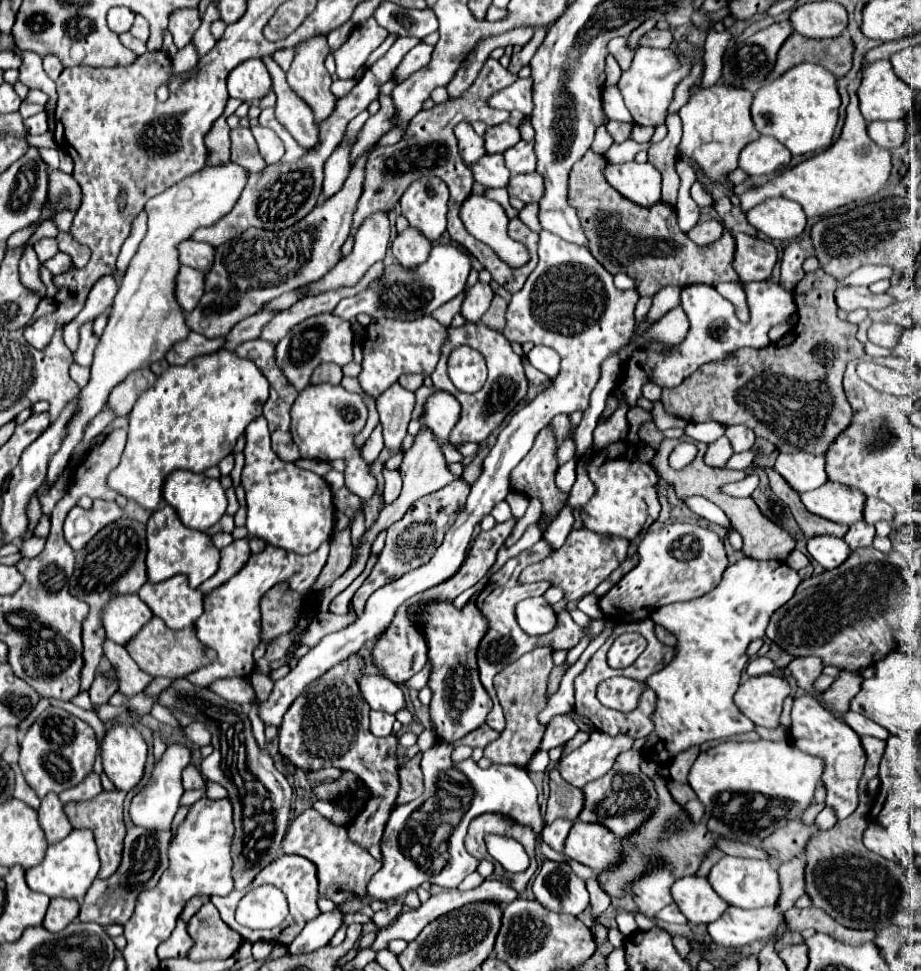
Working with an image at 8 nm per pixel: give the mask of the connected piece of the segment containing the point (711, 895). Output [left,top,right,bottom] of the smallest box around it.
[672,875,728,925]

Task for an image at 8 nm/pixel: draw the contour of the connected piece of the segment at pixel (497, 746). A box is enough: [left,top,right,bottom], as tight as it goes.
[484,647,552,767]

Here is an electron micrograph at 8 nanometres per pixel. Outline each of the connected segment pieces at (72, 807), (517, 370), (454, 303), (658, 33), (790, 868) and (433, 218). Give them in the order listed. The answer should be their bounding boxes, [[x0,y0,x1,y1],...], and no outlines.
[[64,789,126,879],[430,323,528,443],[432,295,464,327],[638,29,672,49],[778,859,804,913],[400,177,448,241]]

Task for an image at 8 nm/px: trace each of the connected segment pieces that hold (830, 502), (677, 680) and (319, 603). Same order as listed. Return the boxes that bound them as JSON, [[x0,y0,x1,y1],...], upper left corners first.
[[800,481,866,525],[642,557,802,765],[316,427,456,613]]

